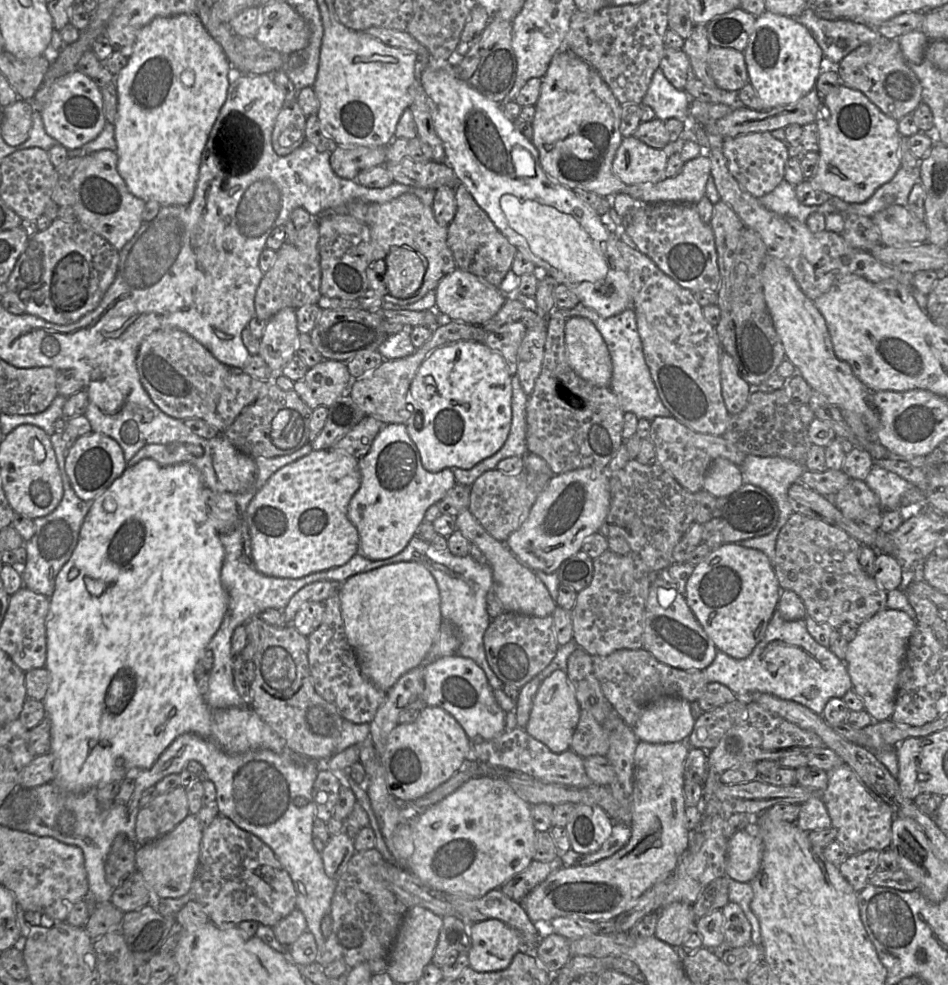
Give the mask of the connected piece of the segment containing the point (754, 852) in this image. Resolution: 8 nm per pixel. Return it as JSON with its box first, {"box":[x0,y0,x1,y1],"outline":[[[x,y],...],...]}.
{"box":[725,829,763,882],"outline":[[[745,829],[737,831],[727,844],[725,875],[739,882],[750,882],[759,872],[763,845],[759,836],[749,834]]]}

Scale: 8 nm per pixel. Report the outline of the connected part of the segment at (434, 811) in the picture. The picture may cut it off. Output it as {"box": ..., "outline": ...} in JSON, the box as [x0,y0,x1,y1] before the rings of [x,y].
{"box":[409,777,537,898],"outline":[[[498,777],[472,778],[440,802],[409,821],[414,852],[409,868],[421,883],[436,894],[466,894],[477,898],[500,887],[525,870],[534,859],[537,831],[531,817],[531,806]]]}

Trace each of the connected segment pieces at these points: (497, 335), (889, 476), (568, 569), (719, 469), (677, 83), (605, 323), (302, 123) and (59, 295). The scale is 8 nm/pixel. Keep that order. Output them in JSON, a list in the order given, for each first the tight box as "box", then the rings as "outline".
[{"box":[483,321,527,377],"outline":[[[517,321],[488,332],[483,342],[503,357],[512,377],[516,375],[517,353],[526,332],[527,327],[521,321]]]},{"box":[864,464,914,511],"outline":[[[874,464],[864,482],[877,495],[883,511],[901,509],[903,495],[914,485]]]},{"box":[557,550,593,593],"outline":[[[583,550],[562,562],[557,574],[561,584],[577,593],[590,585],[593,577],[593,559]]]},{"box":[703,458,744,498],"outline":[[[717,458],[711,464],[703,482],[703,490],[716,498],[727,497],[744,484],[741,469],[725,458]]]},{"box":[659,47,696,91],"outline":[[[665,47],[659,67],[678,90],[685,91],[687,83],[696,78],[688,55],[682,49]]]},{"box":[548,303,670,421],"outline":[[[579,303],[572,309],[557,309],[550,311],[548,318],[584,317],[589,319],[600,332],[609,350],[612,360],[612,378],[610,388],[615,394],[624,413],[632,412],[638,419],[652,421],[656,417],[670,417],[670,411],[660,399],[655,383],[646,364],[641,338],[637,328],[636,314],[633,308],[622,313],[603,318],[594,310]]]},{"box":[272,99,306,155],"outline":[[[297,99],[285,100],[272,133],[273,149],[278,155],[290,154],[306,140],[306,120]]]},{"box":[7,220,119,325],"outline":[[[52,220],[50,226],[28,238],[27,247],[19,256],[8,281],[7,289],[16,293],[25,304],[25,313],[56,325],[77,322],[94,310],[114,282],[118,271],[119,252],[105,238],[87,228],[78,220]]]}]

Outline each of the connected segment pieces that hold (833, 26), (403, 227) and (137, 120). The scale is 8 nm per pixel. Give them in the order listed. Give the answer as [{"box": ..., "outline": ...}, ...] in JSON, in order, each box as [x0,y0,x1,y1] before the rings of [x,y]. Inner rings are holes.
[{"box":[795,8,886,65],"outline":[[[806,8],[795,18],[805,26],[833,65],[839,63],[853,50],[864,44],[875,44],[886,37],[871,27],[846,19],[826,20]]]},{"box":[364,193,457,306],"outline":[[[405,193],[388,202],[369,203],[364,222],[369,227],[373,239],[374,262],[367,268],[369,289],[381,296],[384,302],[402,306],[413,304],[428,292],[436,290],[441,279],[457,268],[452,251],[447,244],[447,226],[440,225],[434,217],[432,206],[423,204],[415,194]],[[397,246],[408,246],[421,254],[427,261],[421,287],[413,296],[405,299],[392,296],[385,283],[384,258],[392,247]]]},{"box":[114,14,234,206],"outline":[[[195,14],[156,17],[138,31],[132,55],[128,58],[125,67],[115,76],[118,92],[118,113],[114,123],[117,143],[116,153],[118,154],[117,169],[128,190],[133,195],[145,202],[155,200],[162,206],[187,205],[191,202],[199,176],[202,152],[219,111],[226,101],[233,73],[234,69],[221,45],[208,33],[200,18]]]}]

